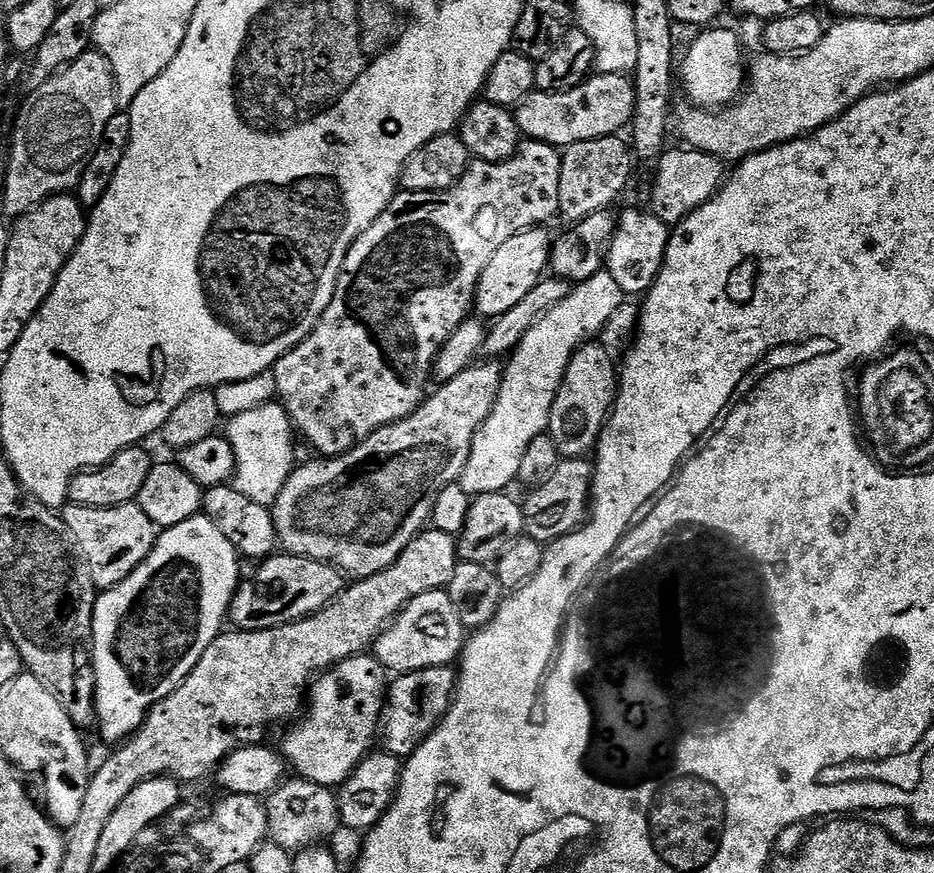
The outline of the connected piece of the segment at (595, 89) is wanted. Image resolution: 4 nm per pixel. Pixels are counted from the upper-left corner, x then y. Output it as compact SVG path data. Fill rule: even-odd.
M597 75L579 88L565 91L560 95L564 96L564 100L560 96L548 95L552 94L533 95L526 106L515 113L516 125L529 141L567 150L578 142L590 142L623 133L623 128L625 131L632 123L634 100L630 95L629 79L625 75Z

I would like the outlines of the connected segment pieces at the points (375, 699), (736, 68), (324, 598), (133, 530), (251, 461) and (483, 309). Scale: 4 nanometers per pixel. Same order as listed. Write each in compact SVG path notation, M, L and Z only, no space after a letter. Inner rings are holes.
M361 654L351 656L337 665L331 674L321 675L311 685L312 701L308 704L308 713L285 738L282 751L283 759L296 767L300 775L297 777L320 788L336 790L354 774L356 767L377 747L389 684L389 677L379 660L373 655Z
M716 30L701 31L697 35L700 37L685 50L684 61L681 59L678 64L679 83L684 83L684 92L696 110L724 110L727 104L735 105L746 88L743 50L722 33L712 31Z
M293 554L273 555L257 568L260 569L256 577L245 579L236 589L232 608L228 612L231 627L241 632L261 632L315 616L329 607L346 587L345 577L331 565Z
M135 503L124 504L121 508L95 509L72 506L67 512L75 555L82 561L88 577L98 590L119 587L138 570L156 545L158 529Z
M279 402L266 403L261 408L231 417L227 424L226 439L236 459L235 491L241 492L255 504L275 505L294 471L292 440L288 437L290 421L284 405Z
M541 226L531 228L529 232L518 234L494 254L490 260L490 266L483 271L479 286L477 288L476 303L474 312L477 317L495 318L514 310L534 286L545 279L550 268L550 259L554 247L554 236L548 233L547 227Z

